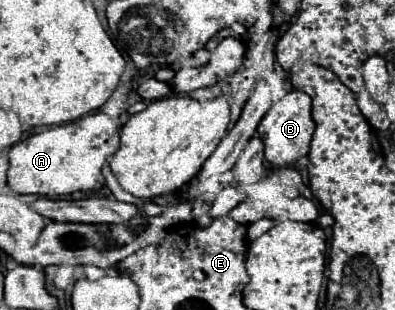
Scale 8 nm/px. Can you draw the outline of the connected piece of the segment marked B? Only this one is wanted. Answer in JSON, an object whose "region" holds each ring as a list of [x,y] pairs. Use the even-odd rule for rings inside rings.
{"region":[[[291,89],[283,99],[271,105],[257,127],[258,136],[265,141],[265,159],[273,167],[282,167],[295,163],[309,153],[309,141],[313,135],[311,119],[311,97],[303,91]]]}

